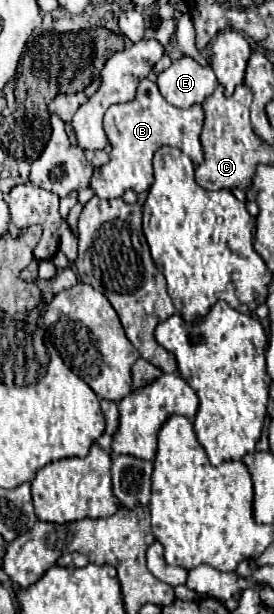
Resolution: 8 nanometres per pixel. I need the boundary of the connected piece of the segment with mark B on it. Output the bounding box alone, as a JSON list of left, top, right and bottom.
[90,78,204,198]

